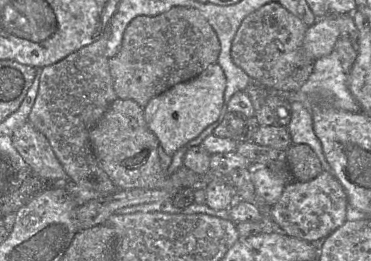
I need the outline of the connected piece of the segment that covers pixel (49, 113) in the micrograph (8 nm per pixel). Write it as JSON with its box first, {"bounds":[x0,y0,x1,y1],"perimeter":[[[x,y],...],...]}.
{"bounds":[28,23,118,196],"perimeter":[[[109,23],[102,36],[62,60],[45,66],[39,90],[28,121],[48,139],[69,181],[92,189],[101,196],[118,191],[118,187],[99,167],[94,156],[89,132],[101,119],[110,104],[117,99],[106,55],[110,37]]]}

